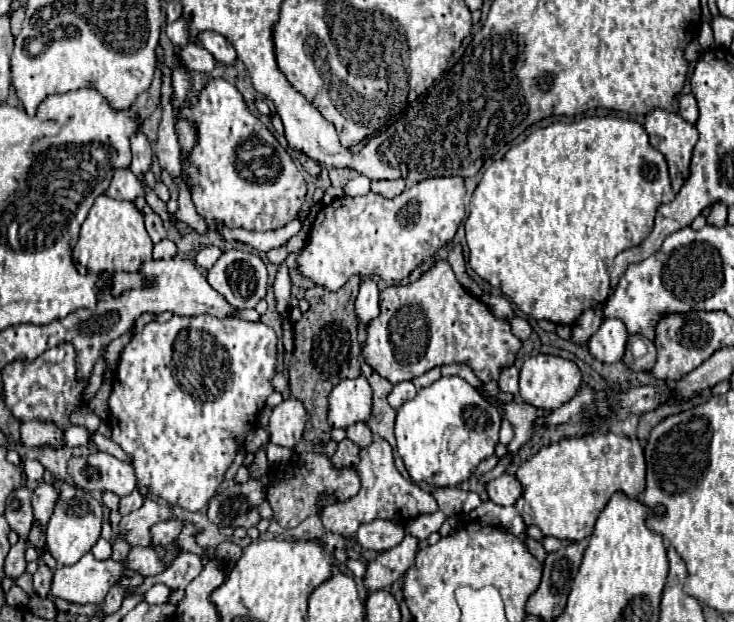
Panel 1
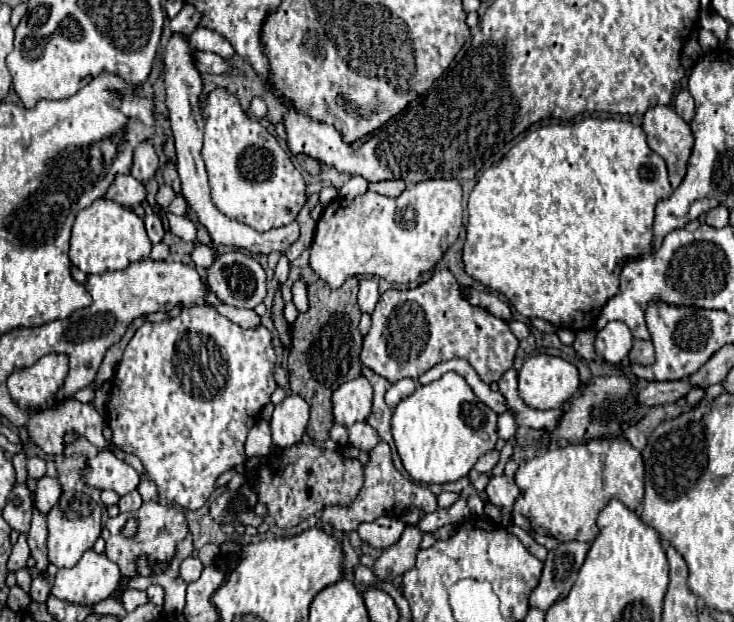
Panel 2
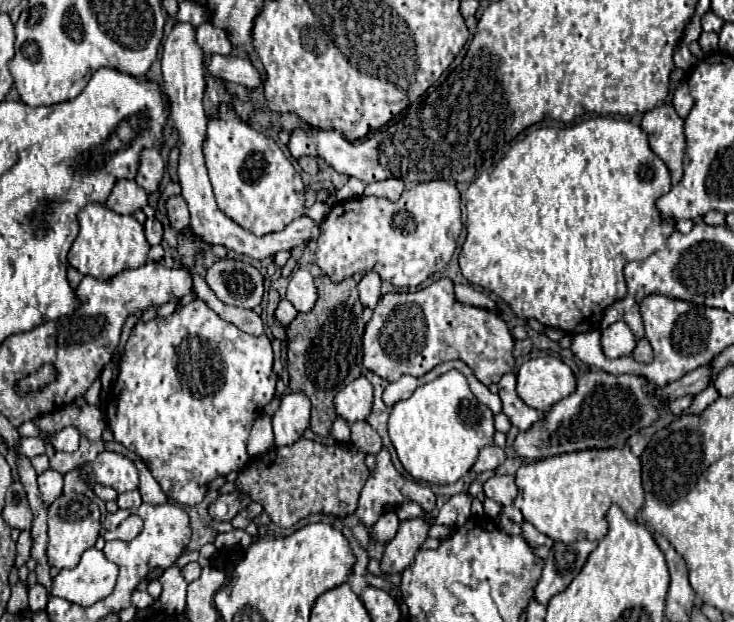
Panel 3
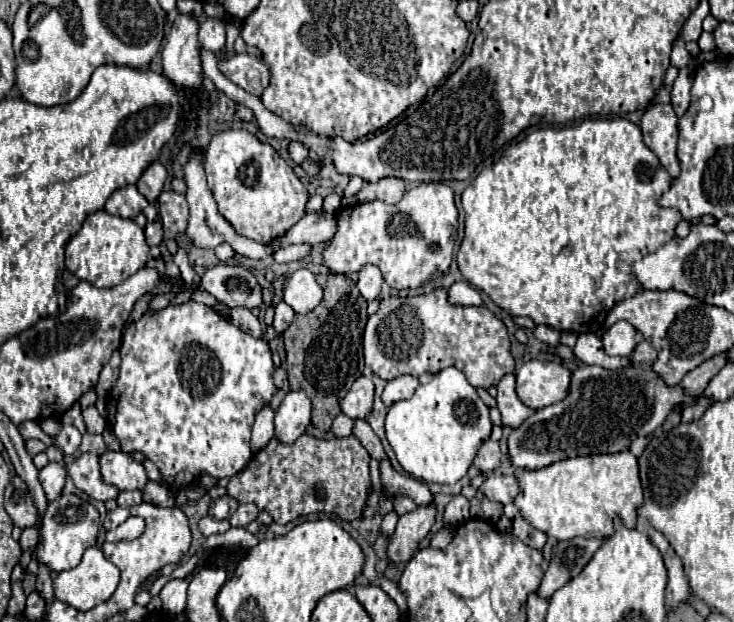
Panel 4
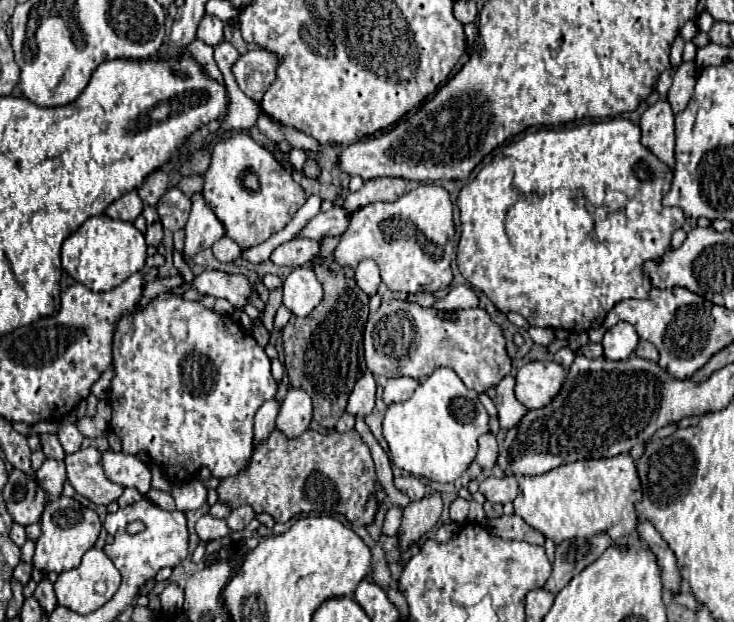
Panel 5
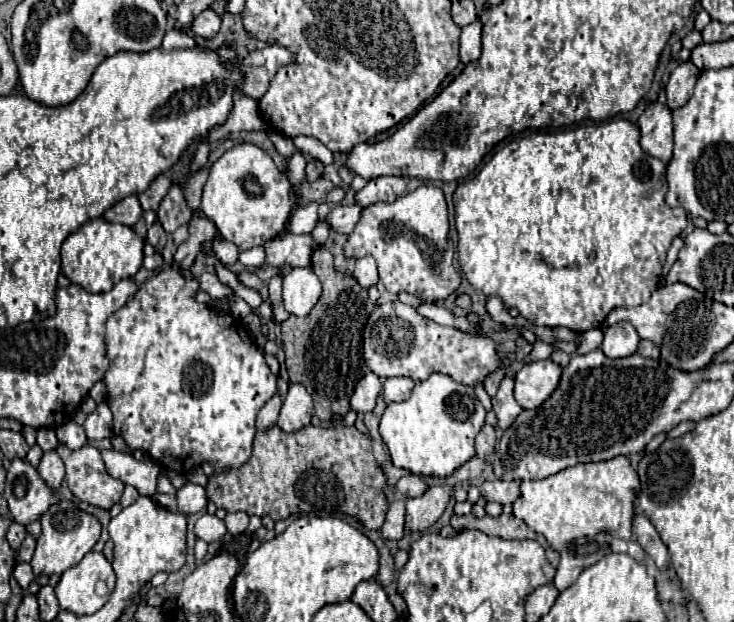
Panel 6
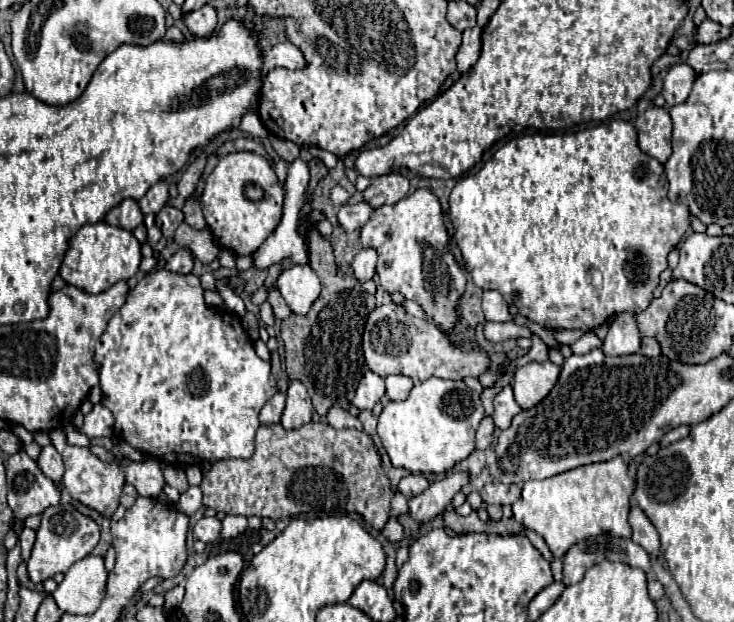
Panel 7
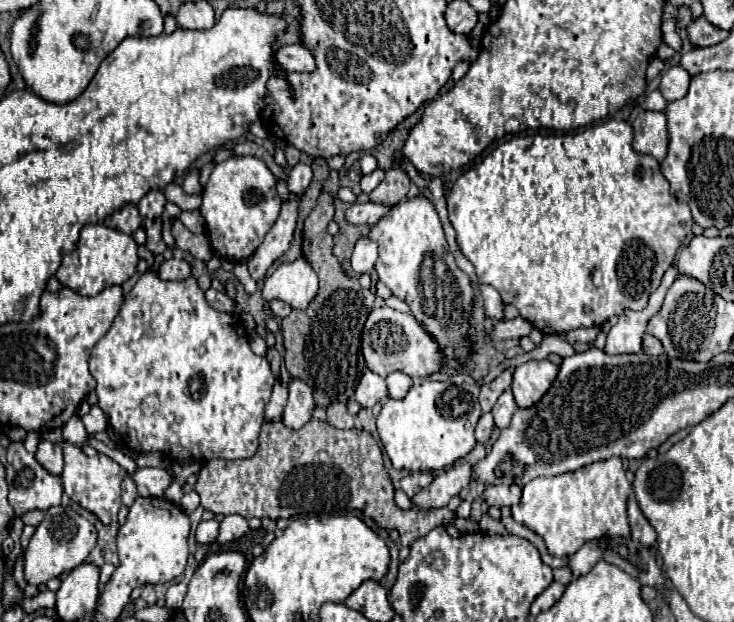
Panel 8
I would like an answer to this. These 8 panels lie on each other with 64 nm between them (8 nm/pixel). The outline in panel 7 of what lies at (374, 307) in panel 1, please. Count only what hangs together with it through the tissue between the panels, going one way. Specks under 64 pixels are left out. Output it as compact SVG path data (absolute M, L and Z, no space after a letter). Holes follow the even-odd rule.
M372 248L358 250L358 254L354 256L354 262L352 262L352 270L360 282L372 280L376 274L376 252Z

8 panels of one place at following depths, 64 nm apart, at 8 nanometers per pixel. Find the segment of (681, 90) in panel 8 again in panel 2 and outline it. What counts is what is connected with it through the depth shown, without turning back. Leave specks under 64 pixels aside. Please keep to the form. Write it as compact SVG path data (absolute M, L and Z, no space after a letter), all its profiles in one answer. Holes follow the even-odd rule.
M682 90L676 100L674 100L674 110L684 118L684 120L692 120L694 118L694 98L690 96L688 90Z

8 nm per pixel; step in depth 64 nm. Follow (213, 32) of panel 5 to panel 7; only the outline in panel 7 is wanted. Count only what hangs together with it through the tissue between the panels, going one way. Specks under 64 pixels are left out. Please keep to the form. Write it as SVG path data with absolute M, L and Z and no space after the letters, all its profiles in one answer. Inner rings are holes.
M210 4L202 6L198 12L190 12L190 16L184 16L184 22L194 36L210 36L218 26L216 10Z

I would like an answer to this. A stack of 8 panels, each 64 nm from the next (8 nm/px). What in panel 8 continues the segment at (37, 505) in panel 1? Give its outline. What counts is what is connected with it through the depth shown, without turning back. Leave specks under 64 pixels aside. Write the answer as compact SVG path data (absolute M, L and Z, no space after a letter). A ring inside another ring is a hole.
M42 440L38 444L38 452L36 452L36 460L54 476L60 476L64 467L64 459L62 448L58 444L52 444L48 440Z

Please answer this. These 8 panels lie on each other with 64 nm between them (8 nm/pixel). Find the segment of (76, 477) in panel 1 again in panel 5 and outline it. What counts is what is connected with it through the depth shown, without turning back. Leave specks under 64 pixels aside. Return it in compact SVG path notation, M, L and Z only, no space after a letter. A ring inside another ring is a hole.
M108 450L102 454L102 466L106 478L122 488L138 488L142 494L150 490L150 466L132 454Z

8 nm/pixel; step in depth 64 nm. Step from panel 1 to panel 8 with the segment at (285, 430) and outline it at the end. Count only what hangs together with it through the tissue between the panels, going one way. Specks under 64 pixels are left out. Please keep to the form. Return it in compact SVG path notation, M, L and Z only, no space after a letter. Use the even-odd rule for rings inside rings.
M290 380L288 390L290 390L290 396L284 408L282 422L288 428L302 428L312 418L312 412L314 412L312 392L306 384L302 384L302 380Z

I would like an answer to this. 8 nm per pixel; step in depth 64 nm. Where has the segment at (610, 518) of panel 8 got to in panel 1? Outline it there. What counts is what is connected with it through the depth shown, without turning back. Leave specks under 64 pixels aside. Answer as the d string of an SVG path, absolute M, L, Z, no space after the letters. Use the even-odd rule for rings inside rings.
M586 434L582 438L562 438L540 448L526 460L516 478L522 484L518 512L526 524L538 526L544 536L584 542L592 536L598 514L614 492L638 498L646 486L644 450L638 440L606 434Z

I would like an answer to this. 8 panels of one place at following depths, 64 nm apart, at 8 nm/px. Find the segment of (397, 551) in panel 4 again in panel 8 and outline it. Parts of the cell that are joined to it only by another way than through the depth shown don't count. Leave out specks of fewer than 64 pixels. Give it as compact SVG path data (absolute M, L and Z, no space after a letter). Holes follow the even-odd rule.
M456 462L450 470L436 476L430 486L426 486L412 498L414 508L434 510L448 506L450 498L456 496L464 486L468 486L470 476L472 476L472 466L466 462Z

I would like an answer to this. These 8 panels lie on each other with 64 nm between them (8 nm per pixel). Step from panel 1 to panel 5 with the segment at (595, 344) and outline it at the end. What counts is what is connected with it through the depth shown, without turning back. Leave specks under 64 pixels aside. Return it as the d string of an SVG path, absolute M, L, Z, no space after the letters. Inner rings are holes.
M618 322L616 326L612 326L602 340L604 346L604 356L608 360L626 360L634 354L636 346L638 346L638 334L634 330L632 324L628 322Z

